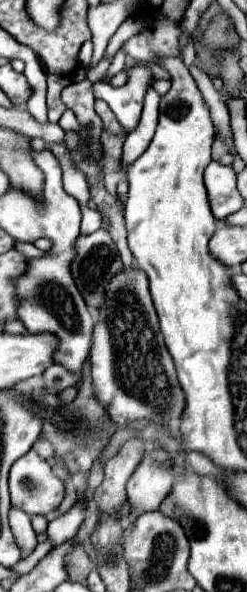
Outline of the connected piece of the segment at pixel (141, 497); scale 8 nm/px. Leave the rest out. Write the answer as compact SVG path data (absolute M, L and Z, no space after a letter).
M142 461L126 485L128 501L132 503L130 519L138 517L140 513L158 509L174 481L176 473L172 473L172 469L156 465L156 461Z

